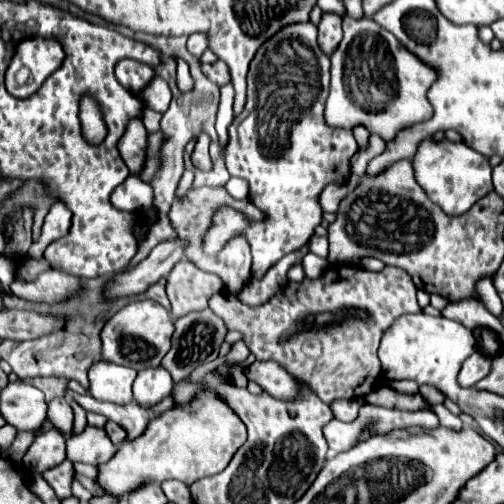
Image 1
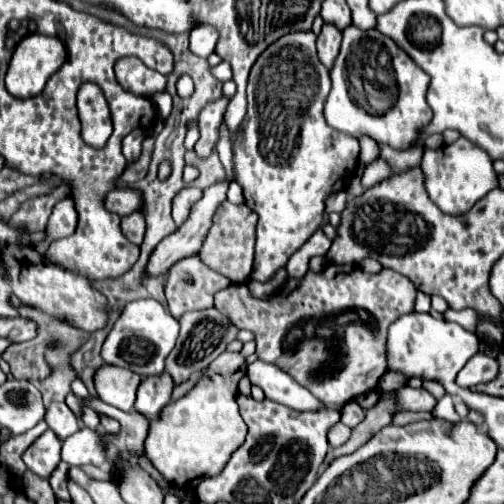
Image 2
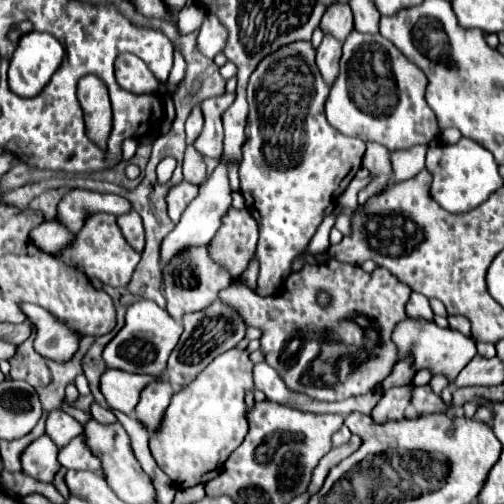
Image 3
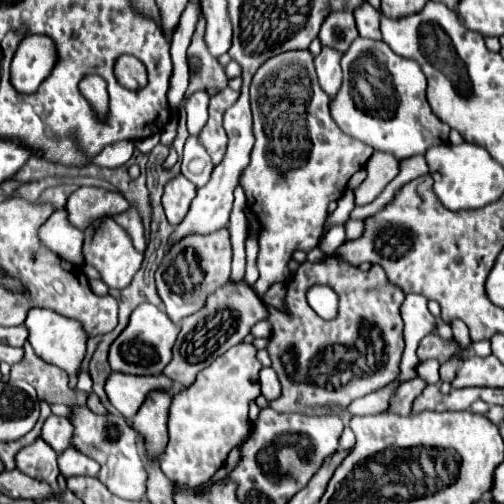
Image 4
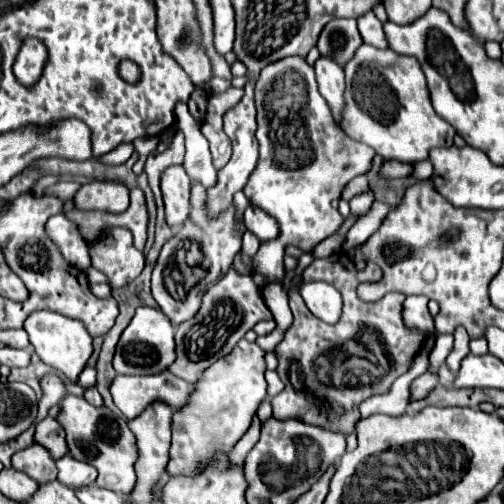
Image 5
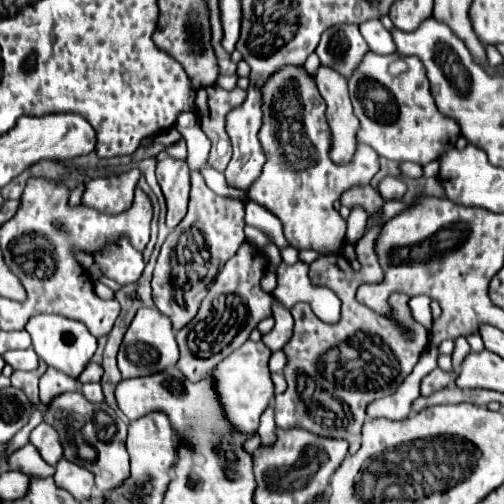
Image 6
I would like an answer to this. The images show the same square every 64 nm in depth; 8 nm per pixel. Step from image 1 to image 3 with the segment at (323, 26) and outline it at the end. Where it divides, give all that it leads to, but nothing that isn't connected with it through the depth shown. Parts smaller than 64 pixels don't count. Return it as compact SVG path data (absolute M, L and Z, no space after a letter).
M324 36L318 52L316 52L316 66L328 86L332 86L338 78L338 60L342 56L342 44L336 44L332 36Z

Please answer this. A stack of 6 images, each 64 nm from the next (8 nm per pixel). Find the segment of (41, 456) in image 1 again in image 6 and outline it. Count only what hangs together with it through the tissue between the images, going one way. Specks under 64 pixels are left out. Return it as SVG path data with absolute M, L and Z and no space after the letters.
M24 444L22 448L14 450L8 456L8 466L10 470L18 470L28 476L52 476L54 472L50 464L44 464L44 460L40 460L40 454L36 448L32 448L32 444Z

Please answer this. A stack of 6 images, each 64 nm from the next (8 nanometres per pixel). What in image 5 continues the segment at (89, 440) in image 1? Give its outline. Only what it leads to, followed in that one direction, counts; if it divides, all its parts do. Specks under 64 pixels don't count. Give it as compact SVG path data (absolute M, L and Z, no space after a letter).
M62 456L60 460L56 460L58 466L58 482L62 482L64 486L78 490L78 488L86 488L90 484L94 484L96 480L96 470L92 470L90 464L72 460L72 456Z

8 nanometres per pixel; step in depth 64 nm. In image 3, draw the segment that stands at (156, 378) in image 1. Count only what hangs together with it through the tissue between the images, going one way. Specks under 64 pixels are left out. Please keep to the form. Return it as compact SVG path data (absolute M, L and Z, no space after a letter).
M166 378L152 382L148 388L144 388L144 392L140 396L140 404L136 406L136 418L138 418L138 422L142 422L142 426L150 434L160 430L160 424L162 424L162 418L170 404L172 394L174 392L172 392L170 384L166 382Z

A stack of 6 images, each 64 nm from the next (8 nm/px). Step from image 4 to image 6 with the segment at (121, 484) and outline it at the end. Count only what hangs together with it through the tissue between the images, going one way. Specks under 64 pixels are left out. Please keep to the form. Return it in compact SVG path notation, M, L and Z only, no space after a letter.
M64 392L50 400L42 412L42 422L58 430L64 458L94 474L98 492L114 488L128 476L128 452L124 448L128 426L106 402L90 402L82 392Z

